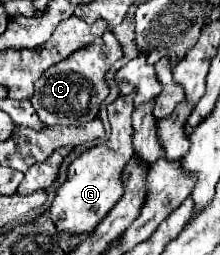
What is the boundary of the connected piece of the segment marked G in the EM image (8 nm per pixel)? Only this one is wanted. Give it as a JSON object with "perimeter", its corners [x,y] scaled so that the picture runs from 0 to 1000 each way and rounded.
{"perimeter":[[[605,365],[577,380],[532,380],[486,420],[486,435],[523,435],[523,451],[505,443],[505,467],[514,467],[505,537],[468,569],[432,569],[432,576],[377,592],[341,631],[323,631],[305,647],[295,710],[259,741],[241,804],[205,835],[214,859],[232,859],[250,875],[259,906],[305,906],[332,929],[423,906],[432,882],[450,882],[450,867],[468,867],[468,851],[514,820],[523,788],[541,788],[541,773],[559,765],[550,757],[559,741],[541,741],[541,686],[559,671],[559,647],[577,647],[577,631],[605,616],[605,584],[595,584],[605,380],[614,380]]]}

